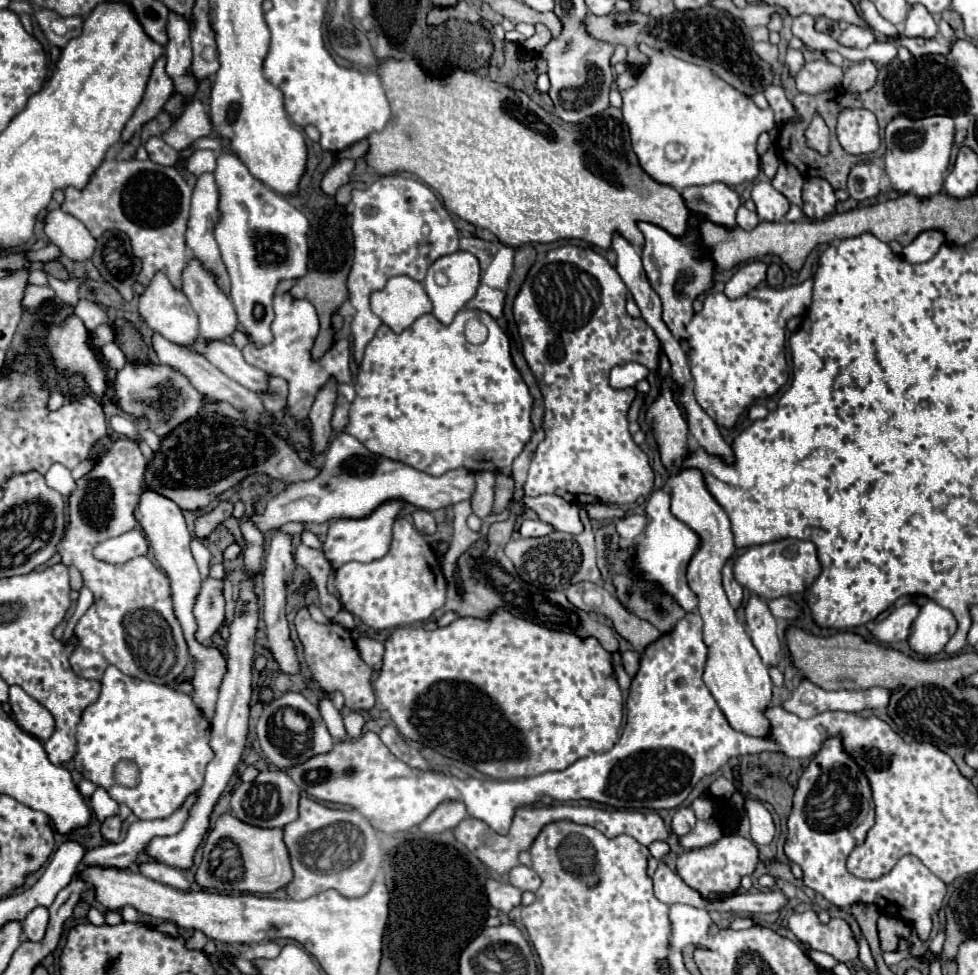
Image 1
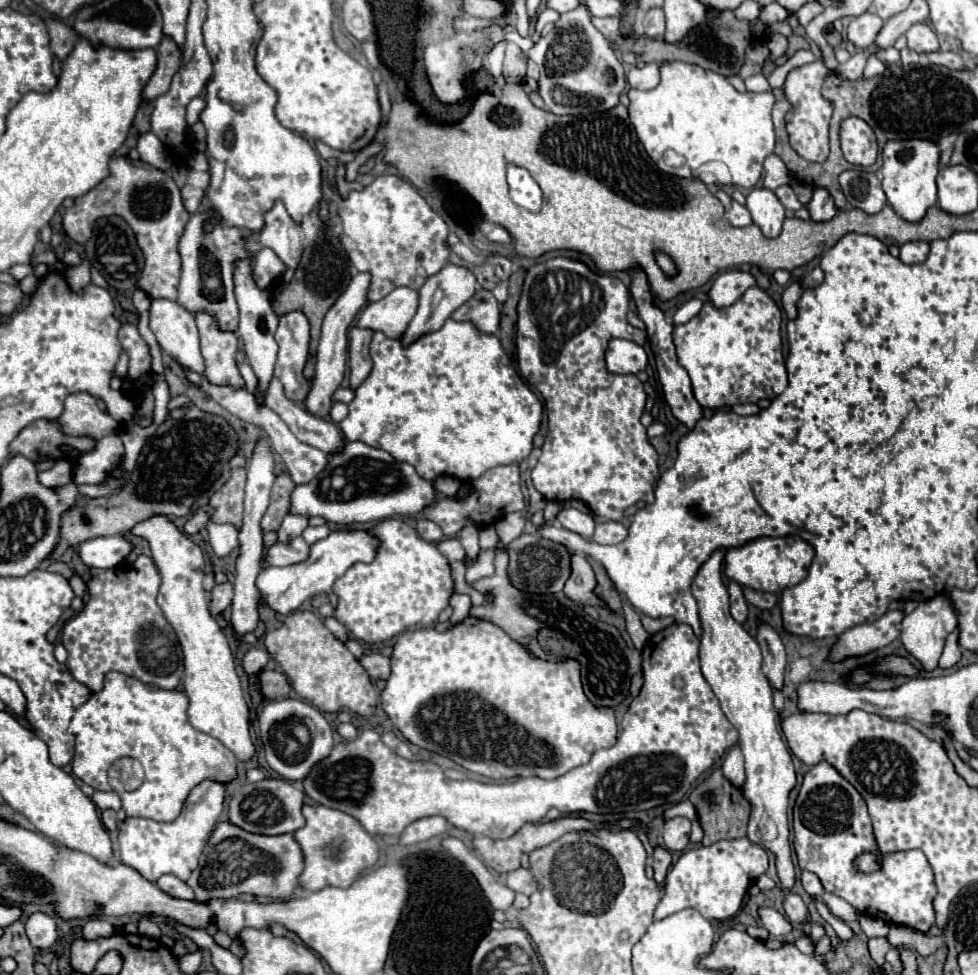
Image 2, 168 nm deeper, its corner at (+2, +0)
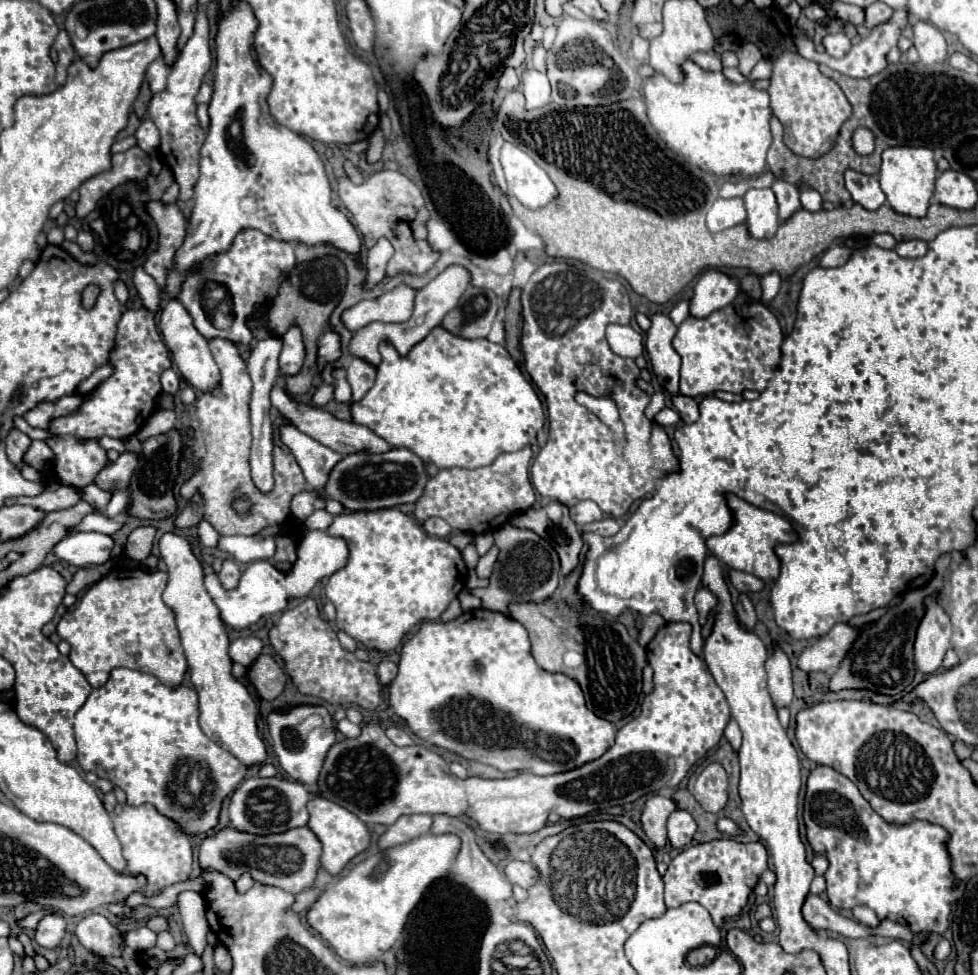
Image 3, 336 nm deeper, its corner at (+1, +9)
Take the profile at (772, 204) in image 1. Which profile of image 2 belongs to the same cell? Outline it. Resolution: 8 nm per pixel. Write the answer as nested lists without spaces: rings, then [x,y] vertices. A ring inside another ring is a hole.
[[[754,187],[746,197],[746,207],[754,219],[754,223],[762,229],[766,237],[776,237],[782,229],[786,209],[774,195],[774,191],[766,187]]]

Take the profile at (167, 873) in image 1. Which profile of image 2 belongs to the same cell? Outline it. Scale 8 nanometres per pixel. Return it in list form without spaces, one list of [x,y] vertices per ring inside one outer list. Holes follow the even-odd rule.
[[[162,875],[162,877],[156,881],[156,885],[158,885],[162,891],[166,891],[168,895],[172,895],[172,897],[178,897],[178,899],[194,899],[194,891],[192,891],[184,881],[180,881],[180,879],[174,877],[174,875]]]

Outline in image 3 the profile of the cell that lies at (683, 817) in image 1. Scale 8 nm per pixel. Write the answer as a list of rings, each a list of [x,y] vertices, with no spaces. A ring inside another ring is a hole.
[[[675,810],[669,820],[667,820],[667,832],[669,832],[669,842],[673,848],[683,848],[693,842],[693,834],[697,830],[695,820],[691,818],[689,812],[685,810]]]

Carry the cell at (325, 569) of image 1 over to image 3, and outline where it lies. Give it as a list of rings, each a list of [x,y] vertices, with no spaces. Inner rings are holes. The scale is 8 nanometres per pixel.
[[[221,536],[217,548],[239,562],[257,562],[273,558],[275,542],[271,536]]]

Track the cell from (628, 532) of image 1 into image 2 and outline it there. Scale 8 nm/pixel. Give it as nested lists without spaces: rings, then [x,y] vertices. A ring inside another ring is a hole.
[[[606,521],[606,523],[598,523],[596,531],[594,531],[594,541],[600,545],[614,545],[620,543],[628,537],[628,527],[620,521]]]

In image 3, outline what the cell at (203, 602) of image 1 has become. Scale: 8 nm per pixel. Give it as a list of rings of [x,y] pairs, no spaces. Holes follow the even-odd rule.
[[[225,560],[225,562],[223,562],[223,568],[221,568],[221,572],[219,572],[221,584],[223,584],[225,588],[235,588],[235,584],[239,582],[239,576],[241,576],[239,566],[237,566],[233,560]]]

